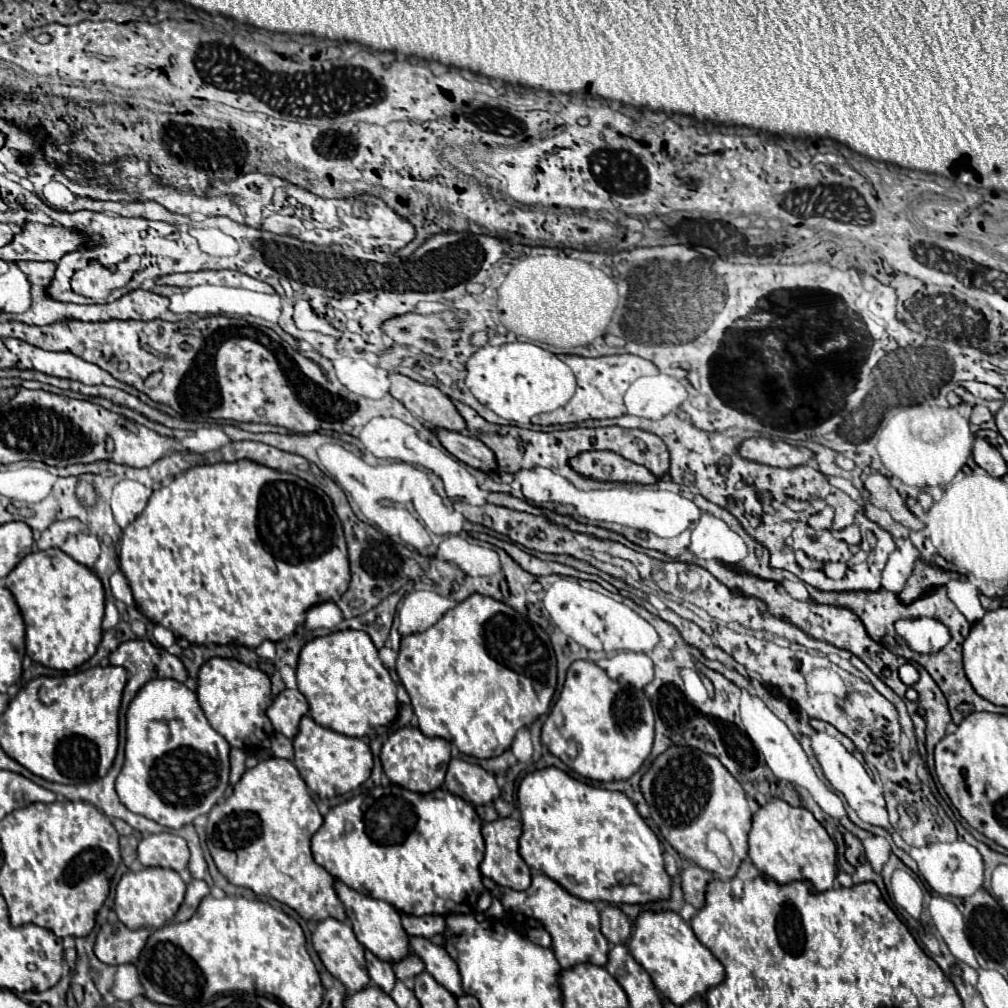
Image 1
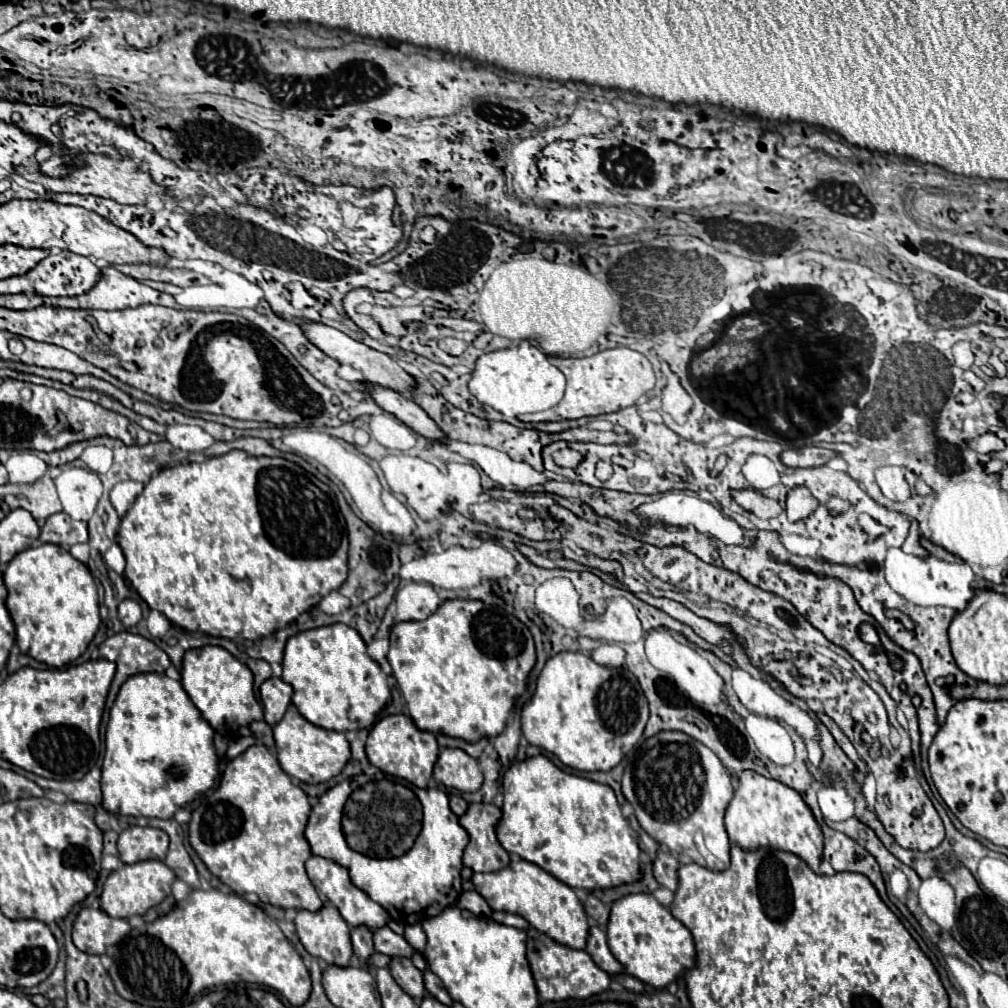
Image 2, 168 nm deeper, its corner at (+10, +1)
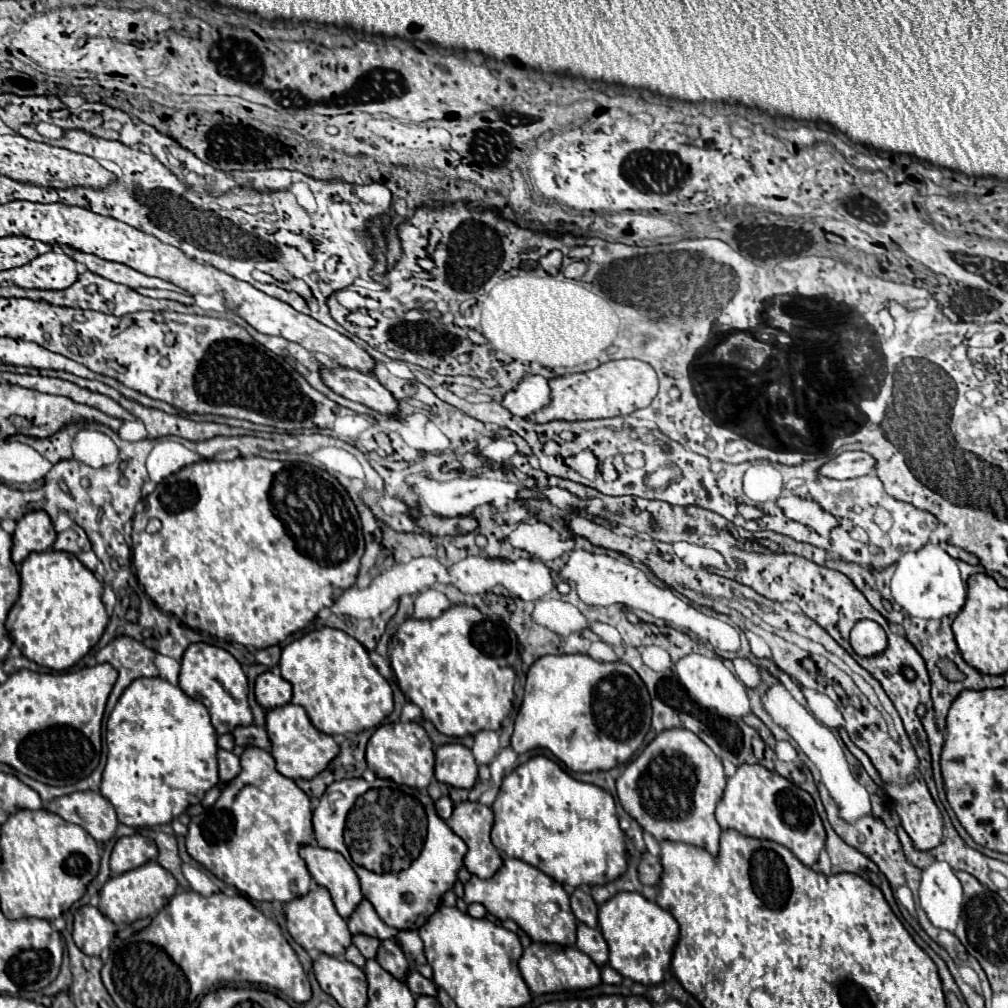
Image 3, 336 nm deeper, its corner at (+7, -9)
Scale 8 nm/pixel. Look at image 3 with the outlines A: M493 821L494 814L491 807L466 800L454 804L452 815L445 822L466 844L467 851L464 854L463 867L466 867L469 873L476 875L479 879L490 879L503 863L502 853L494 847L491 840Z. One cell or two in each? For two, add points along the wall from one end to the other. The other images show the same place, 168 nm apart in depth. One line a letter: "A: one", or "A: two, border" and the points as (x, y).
A: one

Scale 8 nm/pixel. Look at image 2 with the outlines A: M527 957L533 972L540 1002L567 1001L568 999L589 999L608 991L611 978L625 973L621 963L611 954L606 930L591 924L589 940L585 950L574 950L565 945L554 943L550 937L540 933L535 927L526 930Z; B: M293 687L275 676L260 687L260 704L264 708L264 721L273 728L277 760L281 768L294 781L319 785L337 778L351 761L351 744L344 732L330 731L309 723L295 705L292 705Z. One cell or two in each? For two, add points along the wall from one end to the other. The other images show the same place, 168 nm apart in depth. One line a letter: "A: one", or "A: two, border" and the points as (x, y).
A: two, border (585, 950), (590, 958), (612, 977)
B: two, border (291, 703), (280, 720), (272, 727)

